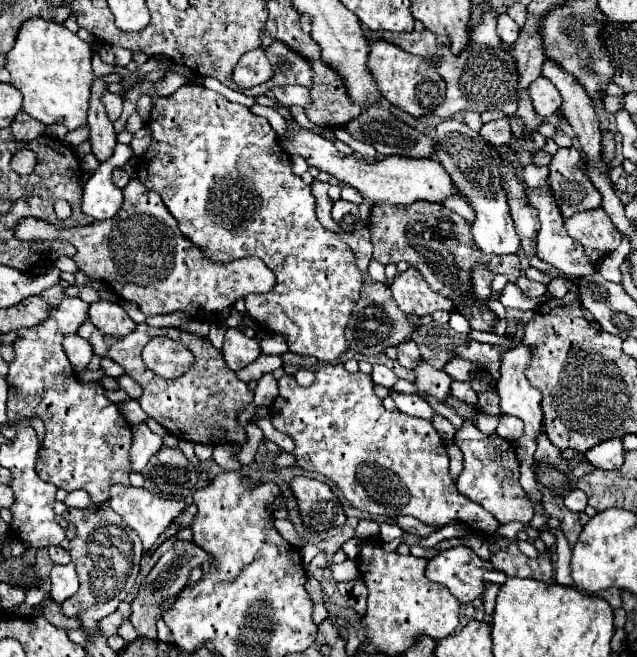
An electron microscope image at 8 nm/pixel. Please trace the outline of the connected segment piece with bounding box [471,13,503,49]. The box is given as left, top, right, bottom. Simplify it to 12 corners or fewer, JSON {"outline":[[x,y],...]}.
{"outline":[[487,13],[481,25],[471,29],[473,41],[503,49],[495,15]]}

